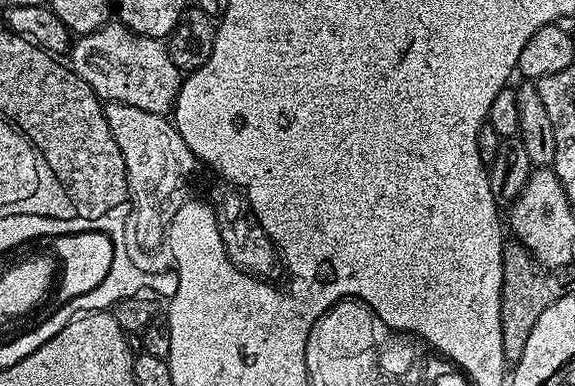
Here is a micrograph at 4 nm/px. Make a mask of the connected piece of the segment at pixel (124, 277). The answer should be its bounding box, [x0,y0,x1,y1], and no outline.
[65,200,179,311]

